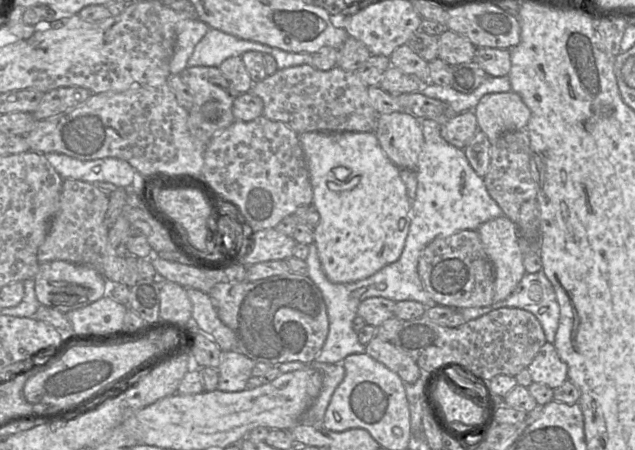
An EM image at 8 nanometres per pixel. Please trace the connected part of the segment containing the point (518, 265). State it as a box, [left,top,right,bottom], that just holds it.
[477,216,526,303]

